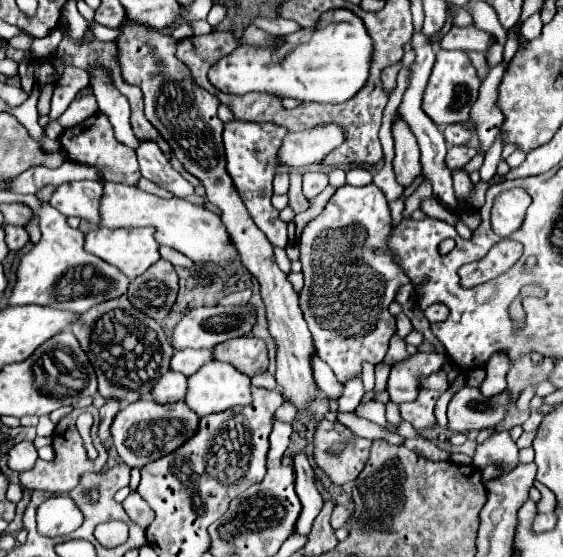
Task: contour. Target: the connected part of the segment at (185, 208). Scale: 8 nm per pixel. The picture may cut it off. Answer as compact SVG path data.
M105 183L101 199L101 225L113 229L153 227L157 243L177 249L179 253L187 255L193 263L213 263L215 267L229 267L239 257L219 213L213 213L205 207L193 205L177 197L161 199L157 195L143 193L123 183Z

